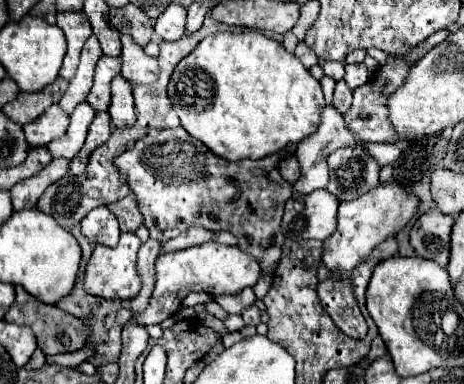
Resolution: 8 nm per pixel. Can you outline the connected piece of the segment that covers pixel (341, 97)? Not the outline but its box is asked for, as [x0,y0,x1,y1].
[333,80,351,114]

